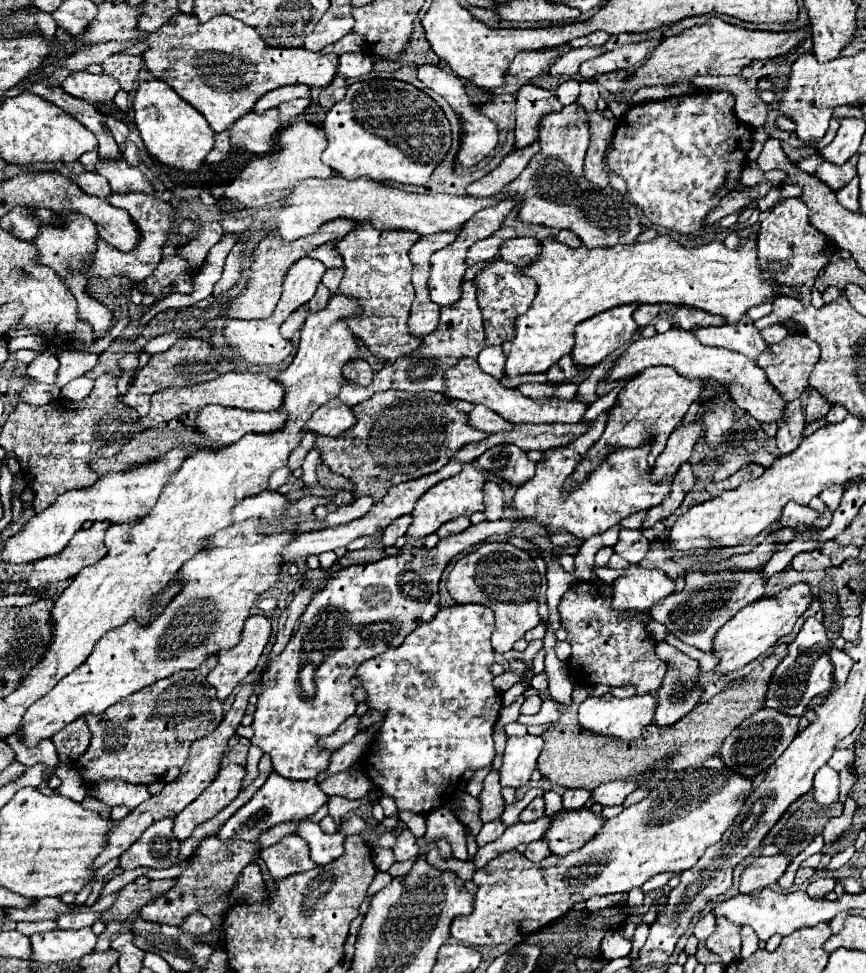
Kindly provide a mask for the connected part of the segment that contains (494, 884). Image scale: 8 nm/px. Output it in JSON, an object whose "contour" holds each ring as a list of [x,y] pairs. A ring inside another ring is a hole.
{"contour":[[[709,757],[705,763],[691,769],[669,771],[661,785],[653,787],[641,803],[623,809],[613,819],[605,819],[603,829],[599,829],[599,833],[595,833],[595,837],[577,851],[571,851],[565,857],[549,855],[539,863],[529,861],[517,851],[507,851],[489,861],[473,877],[473,881],[479,885],[473,913],[469,917],[455,917],[451,923],[451,935],[469,945],[501,945],[517,935],[535,933],[537,929],[557,921],[579,901],[611,893],[629,893],[631,889],[641,887],[647,879],[663,871],[683,873],[701,859],[707,847],[721,841],[721,835],[739,815],[739,807],[743,807],[745,795],[749,791],[751,781],[731,773],[731,769],[727,769],[719,757]],[[571,869],[577,869],[575,877],[569,877]]]}

